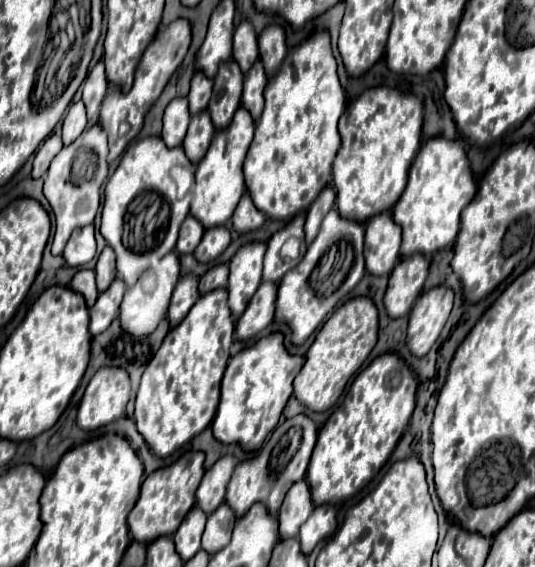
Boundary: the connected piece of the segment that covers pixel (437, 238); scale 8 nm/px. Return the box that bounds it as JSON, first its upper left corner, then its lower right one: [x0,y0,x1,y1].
[392,136,478,256]

